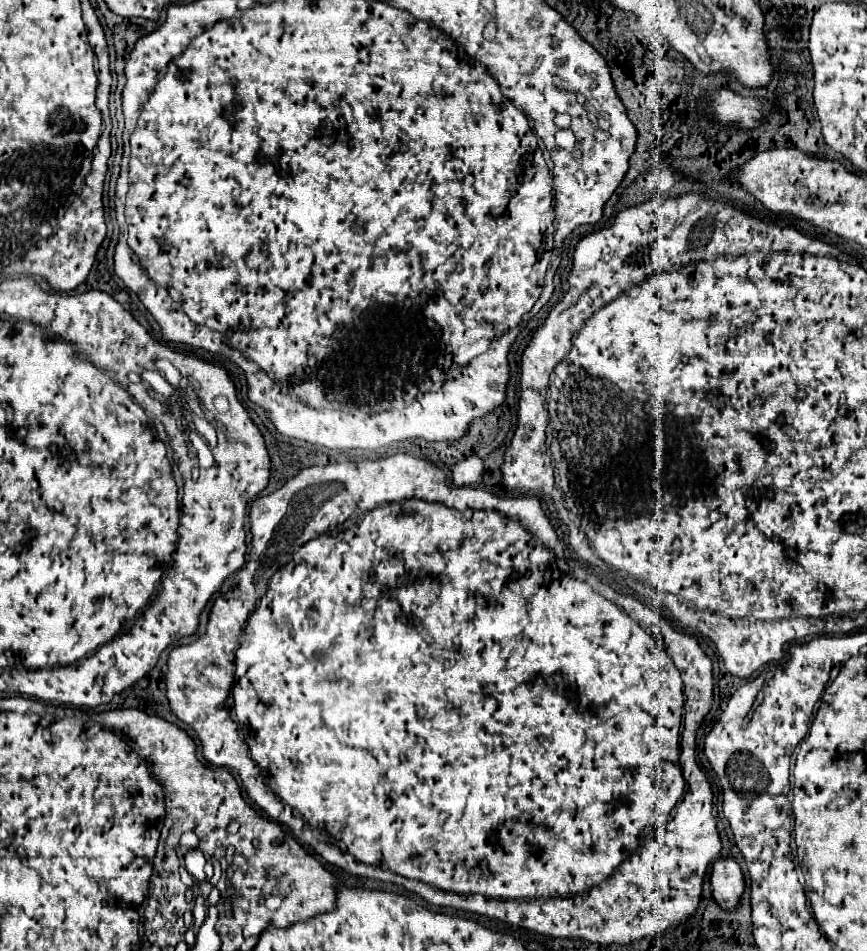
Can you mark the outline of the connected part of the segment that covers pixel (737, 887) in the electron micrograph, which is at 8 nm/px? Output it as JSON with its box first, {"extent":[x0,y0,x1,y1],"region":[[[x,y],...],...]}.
{"extent":[710,857,746,913],"region":[[[730,857],[730,859],[718,859],[712,865],[710,873],[710,887],[716,903],[720,909],[732,913],[738,909],[742,893],[746,889],[744,875],[740,871],[740,865]]]}

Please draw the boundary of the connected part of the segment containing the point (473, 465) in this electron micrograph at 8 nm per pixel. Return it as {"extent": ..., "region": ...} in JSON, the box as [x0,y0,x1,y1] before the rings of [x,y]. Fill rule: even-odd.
{"extent":[452,455,484,485],"region":[[[476,455],[466,457],[452,469],[452,481],[456,485],[474,485],[482,475],[484,475],[484,463]]]}

